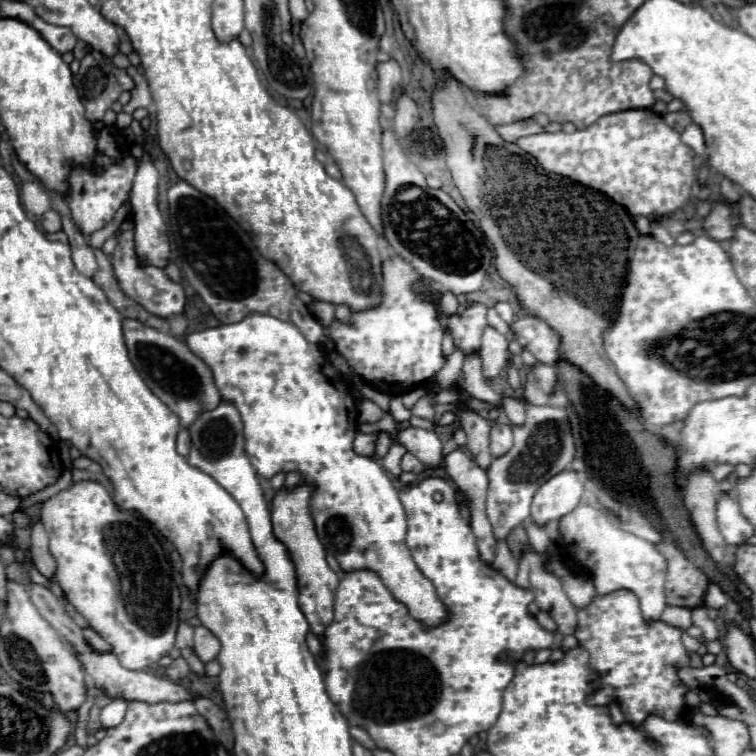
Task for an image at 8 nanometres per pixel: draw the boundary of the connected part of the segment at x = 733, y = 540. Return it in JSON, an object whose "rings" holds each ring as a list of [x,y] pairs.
{"rings":[[[721,492],[717,500],[717,524],[729,546],[743,544],[755,532],[755,526],[741,514],[737,500],[725,492]]]}

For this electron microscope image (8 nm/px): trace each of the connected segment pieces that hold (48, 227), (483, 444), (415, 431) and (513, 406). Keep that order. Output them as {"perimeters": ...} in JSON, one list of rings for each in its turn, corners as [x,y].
{"perimeters":[[[[47,210],[43,216],[41,216],[41,226],[45,232],[57,232],[61,230],[61,218],[55,210]]],[[[467,410],[461,414],[461,426],[467,434],[467,450],[471,452],[473,460],[487,470],[489,464],[493,462],[493,456],[489,452],[489,432],[491,426],[487,424],[487,420],[483,420],[481,416],[477,416],[475,412]]],[[[409,426],[397,432],[397,440],[407,452],[415,454],[427,468],[439,466],[443,458],[443,448],[441,448],[441,440],[433,430]]],[[[505,396],[503,410],[505,410],[505,414],[507,414],[507,418],[509,418],[509,422],[513,426],[523,426],[523,422],[525,422],[525,408],[523,408],[521,400]]]]}

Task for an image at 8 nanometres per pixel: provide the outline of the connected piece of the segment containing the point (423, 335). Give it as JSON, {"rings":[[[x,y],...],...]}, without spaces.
{"rings":[[[395,256],[387,258],[383,262],[381,306],[353,314],[351,324],[335,320],[327,328],[337,352],[351,362],[355,372],[373,388],[389,394],[399,394],[415,384],[421,384],[445,366],[445,358],[441,356],[443,330],[437,322],[437,310],[431,302],[411,290],[417,280],[421,280],[421,274],[407,264],[407,260]]]}

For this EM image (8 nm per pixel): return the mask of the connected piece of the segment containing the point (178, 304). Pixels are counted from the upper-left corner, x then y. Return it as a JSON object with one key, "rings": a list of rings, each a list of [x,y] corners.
{"rings":[[[127,218],[127,220],[121,224],[121,232],[123,232],[123,234],[121,234],[121,238],[119,238],[119,244],[117,244],[117,248],[115,248],[113,262],[111,262],[121,290],[123,290],[129,298],[133,298],[135,302],[139,302],[145,310],[149,310],[151,314],[155,314],[155,316],[159,316],[159,318],[183,316],[185,302],[187,302],[183,286],[171,282],[161,268],[141,266],[141,264],[137,262],[137,256],[135,256],[135,250],[133,250],[133,222],[131,222],[131,218]]]}

